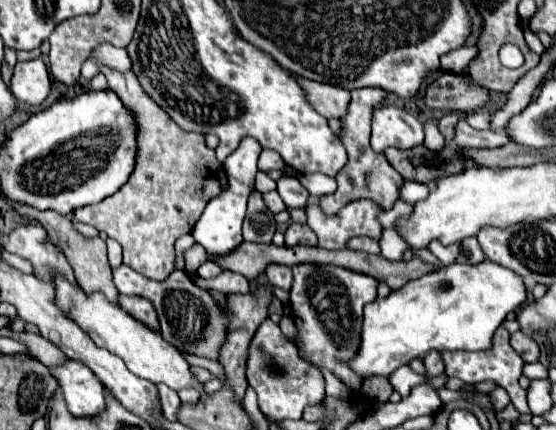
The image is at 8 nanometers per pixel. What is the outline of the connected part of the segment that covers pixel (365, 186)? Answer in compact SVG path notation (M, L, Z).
M358 88L352 90L352 102L346 114L346 120L342 120L344 130L342 130L342 144L348 150L348 164L338 172L336 182L338 190L328 196L320 196L320 206L326 214L338 212L342 206L346 206L352 200L358 198L370 198L378 204L382 204L386 210L390 210L398 198L398 188L402 186L402 176L386 164L386 158L382 154L376 154L370 148L370 124L372 124L372 114L382 102L386 100L386 92L382 88Z

